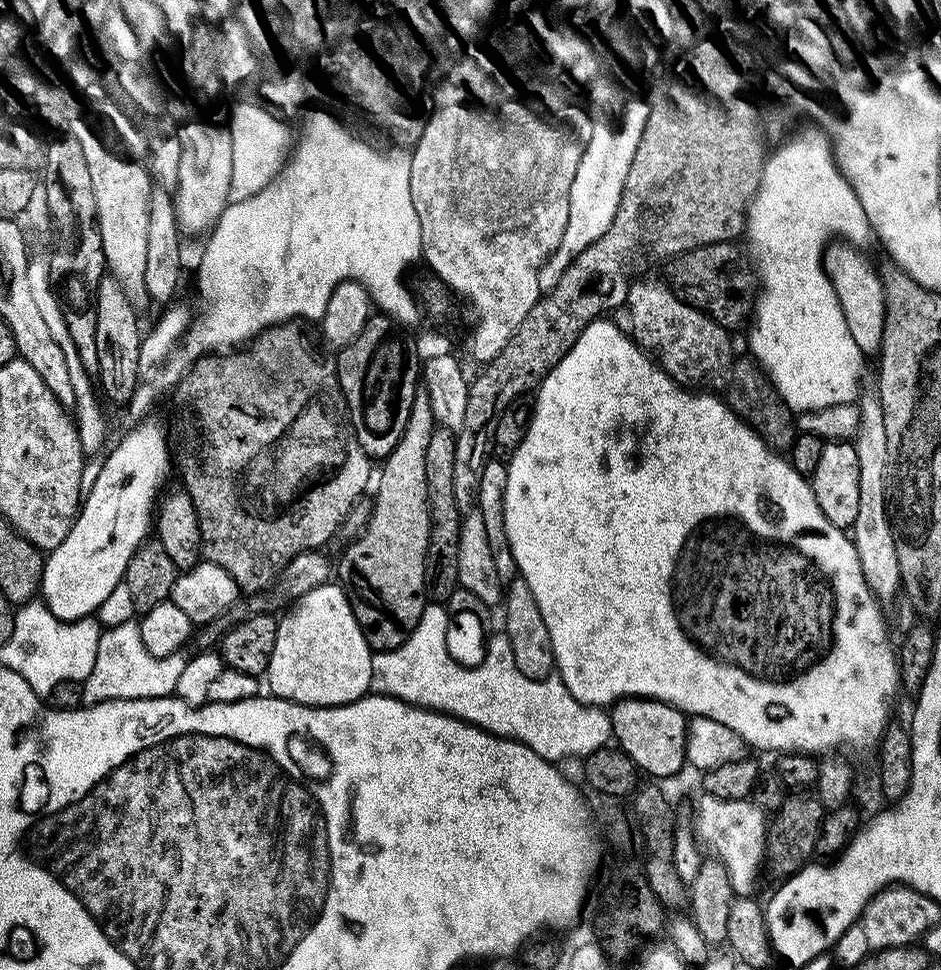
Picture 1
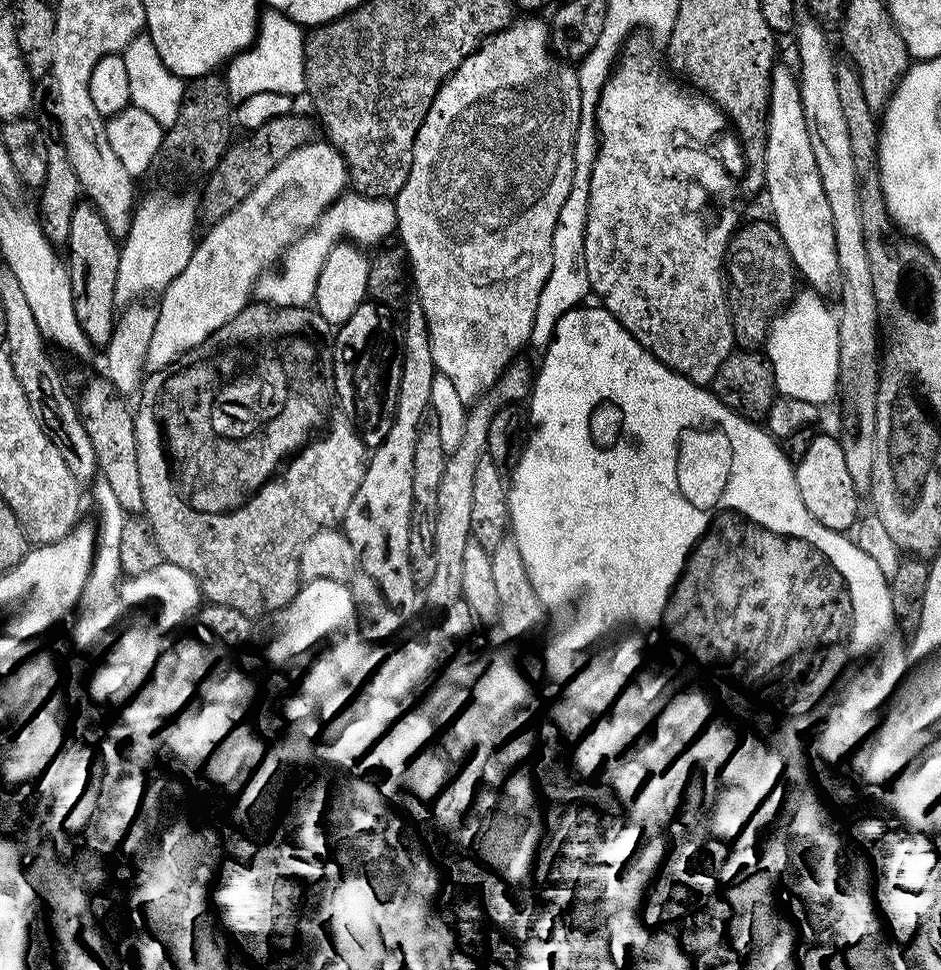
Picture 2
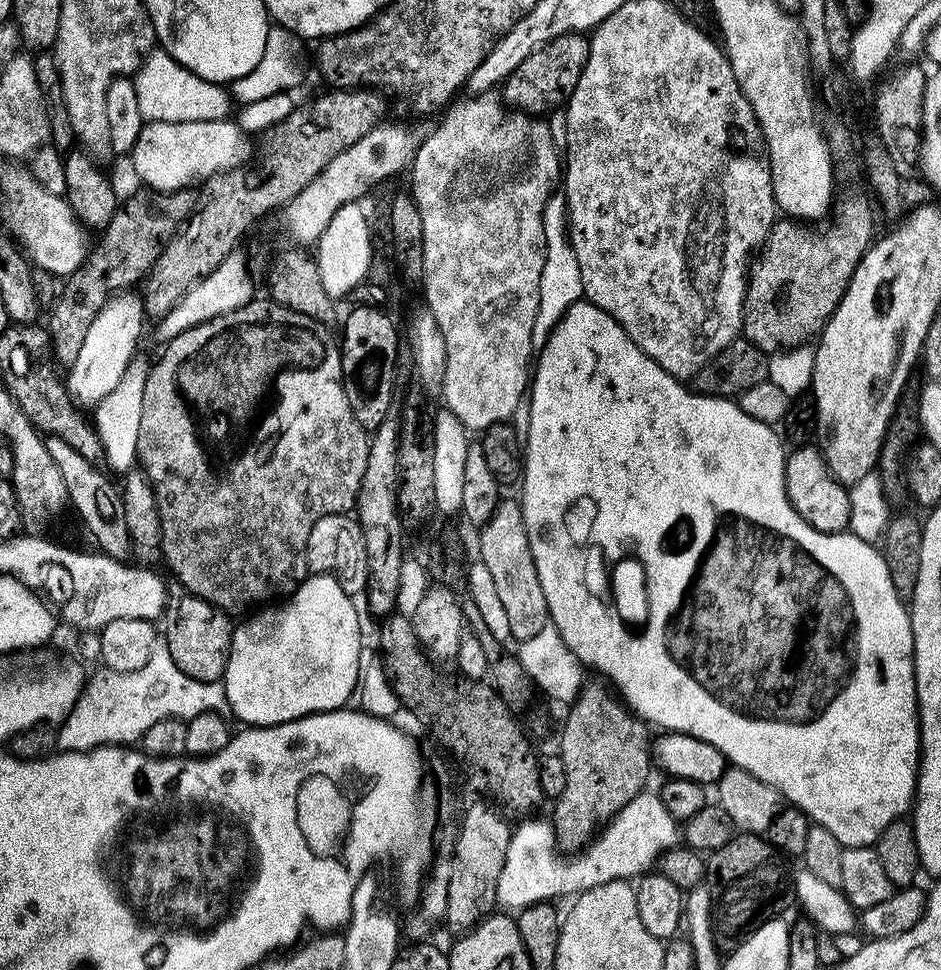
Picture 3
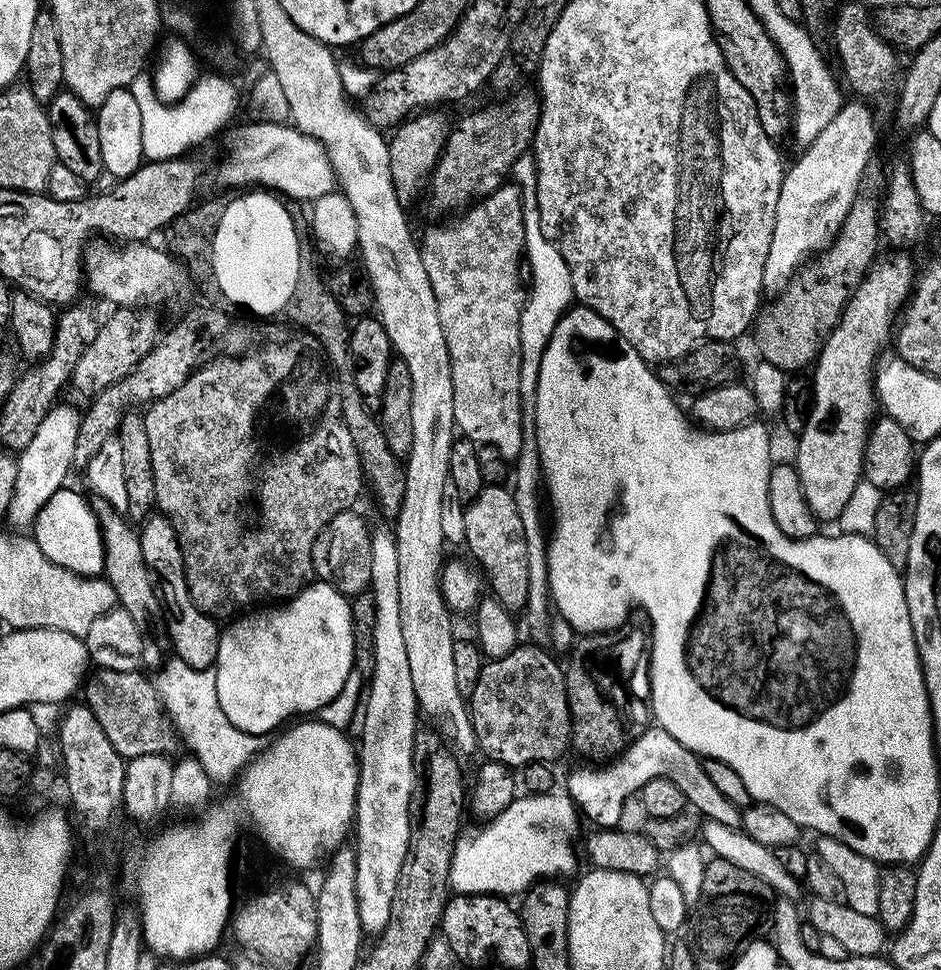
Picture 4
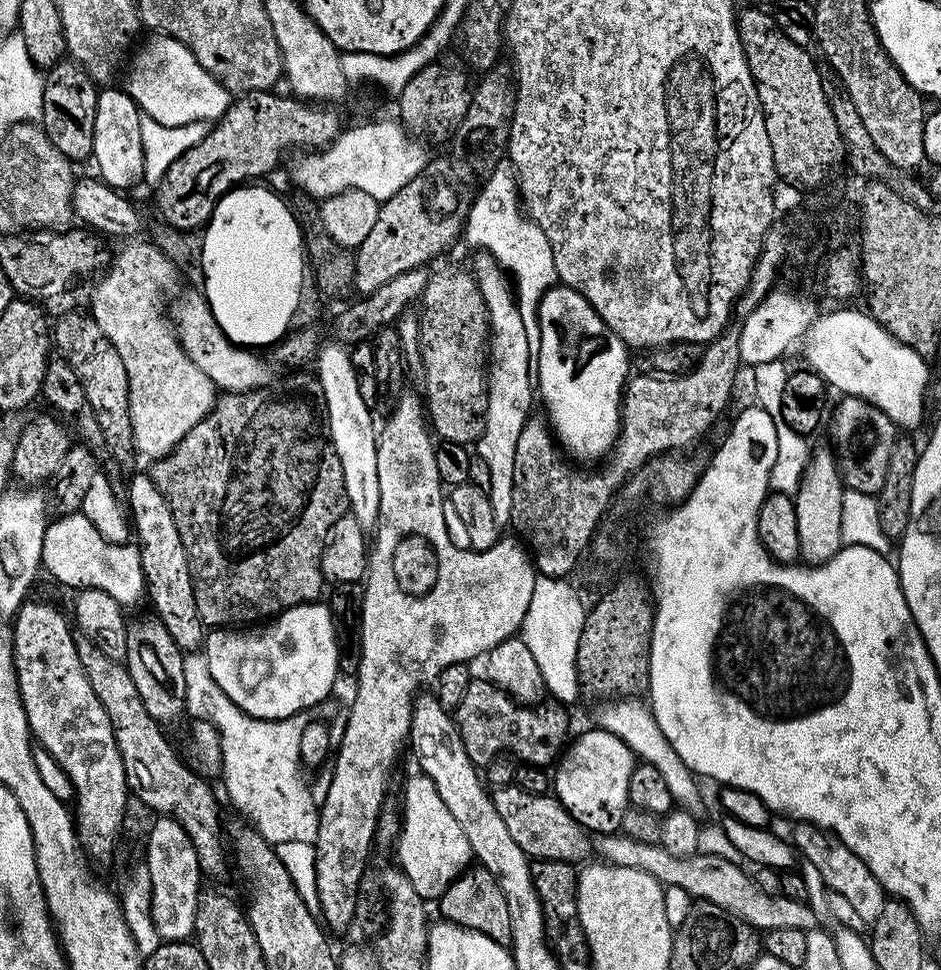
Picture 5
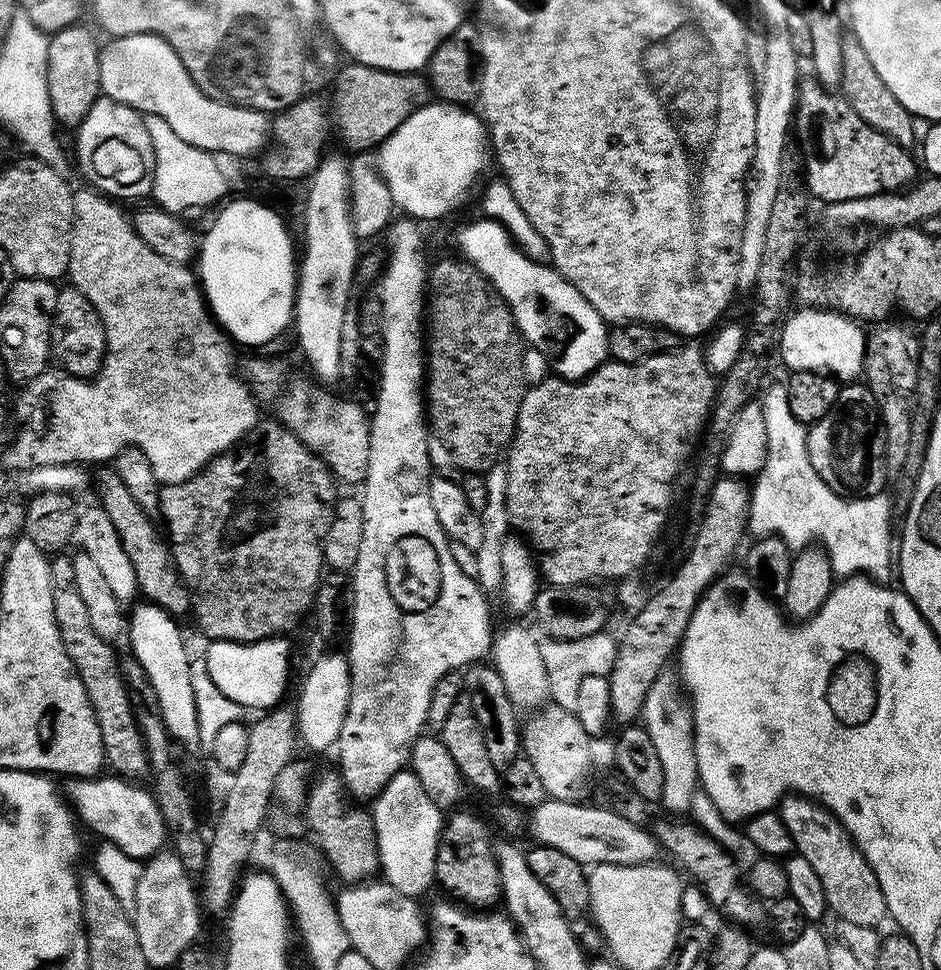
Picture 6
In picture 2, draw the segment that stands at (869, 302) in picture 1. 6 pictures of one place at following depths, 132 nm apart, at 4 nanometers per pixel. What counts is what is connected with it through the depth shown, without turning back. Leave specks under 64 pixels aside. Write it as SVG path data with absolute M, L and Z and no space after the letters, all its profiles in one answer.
M777 66L772 69L772 85L770 86L770 98L768 99L768 111L766 113L766 127L768 137L766 138L766 158L764 159L764 186L766 189L766 197L768 196L768 204L772 207L770 213L771 219L774 221L778 234L782 234L782 242L786 242L786 250L790 254L792 264L796 267L797 273L802 277L809 289L813 292L819 292L821 296L828 298L830 294L839 293L841 289L840 267L838 266L838 250L836 249L836 239L834 238L834 214L830 214L830 202L826 198L826 190L822 190L822 182L818 174L818 162L814 162L814 150L810 146L810 134L802 127L802 113L800 110L800 98L798 95L798 80L788 68Z

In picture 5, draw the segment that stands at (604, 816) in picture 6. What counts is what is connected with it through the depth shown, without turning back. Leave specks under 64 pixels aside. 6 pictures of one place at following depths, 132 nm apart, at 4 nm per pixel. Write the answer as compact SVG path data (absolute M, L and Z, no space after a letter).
M623 834L601 835L594 844L595 851L601 852L603 859L609 864L616 864L619 868L642 870L650 874L655 880L665 886L680 886L696 900L714 902L722 906L730 914L734 914L761 933L774 930L800 930L811 932L817 927L816 913L803 900L791 900L784 895L771 896L757 886L755 879L748 876L743 867L726 861L725 858L701 856L695 854L686 857L675 857L666 850L661 843L647 844L635 841Z

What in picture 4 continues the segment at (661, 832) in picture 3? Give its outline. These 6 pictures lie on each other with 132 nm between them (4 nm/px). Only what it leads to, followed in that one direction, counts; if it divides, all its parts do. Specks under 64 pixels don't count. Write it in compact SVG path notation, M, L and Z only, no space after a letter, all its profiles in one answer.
M553 790L544 796L530 796L527 794L517 795L516 799L510 802L510 806L502 810L496 817L489 819L484 829L481 832L472 832L469 836L461 835L457 839L456 844L452 850L452 861L450 862L450 870L448 871L448 887L456 894L491 894L494 896L502 896L505 898L512 898L512 895L523 894L536 883L537 880L545 878L565 878L576 868L576 852L572 849L572 831L576 828L576 818L578 819L578 808L573 803L571 797L567 794L561 794L559 791Z

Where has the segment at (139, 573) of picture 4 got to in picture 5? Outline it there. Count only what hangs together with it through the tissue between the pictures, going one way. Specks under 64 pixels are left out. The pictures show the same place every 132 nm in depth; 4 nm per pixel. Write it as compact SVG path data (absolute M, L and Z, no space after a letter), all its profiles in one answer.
M149 614L141 620L132 620L128 626L126 638L126 667L134 686L138 689L138 698L146 706L156 721L162 726L169 726L181 715L185 715L186 677L183 669L185 653L170 638L166 626L162 626L159 616Z

